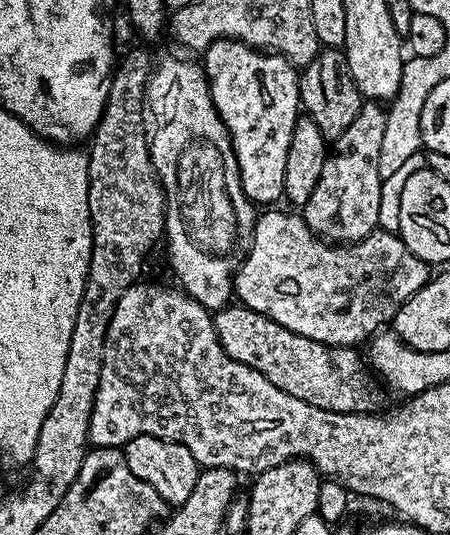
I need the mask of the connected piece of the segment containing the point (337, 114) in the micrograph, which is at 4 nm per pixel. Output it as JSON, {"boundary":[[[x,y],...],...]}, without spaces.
{"boundary":[[[322,48],[312,63],[304,66],[299,84],[300,104],[304,112],[317,124],[326,142],[336,141],[339,135],[343,135],[343,131],[347,131],[347,127],[351,127],[363,104],[361,92],[355,87],[355,79],[351,79],[344,52],[341,49]]]}

